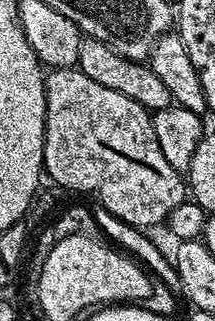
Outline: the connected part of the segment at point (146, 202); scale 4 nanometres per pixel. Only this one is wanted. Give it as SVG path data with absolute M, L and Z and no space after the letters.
M56 67L45 72L46 77L46 136L44 137L45 174L54 183L70 191L83 191L95 195L97 202L120 221L132 227L149 229L157 223L165 224L174 209L188 199L188 183L183 172L168 165L160 141L156 141L156 129L151 112L116 93L105 85L84 77L77 67Z

